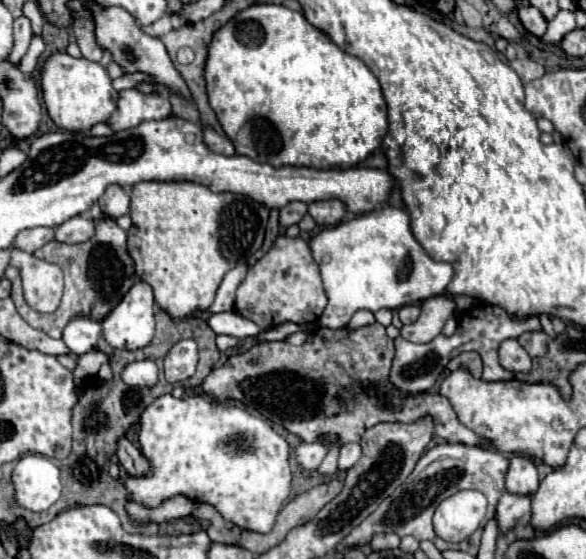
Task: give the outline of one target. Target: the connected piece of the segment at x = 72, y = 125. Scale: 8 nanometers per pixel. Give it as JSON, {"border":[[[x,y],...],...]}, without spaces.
{"border":[[[54,53],[42,67],[42,93],[52,121],[68,131],[90,131],[96,123],[108,123],[116,111],[112,97],[112,79],[108,71],[84,57],[74,59],[68,53]]]}

